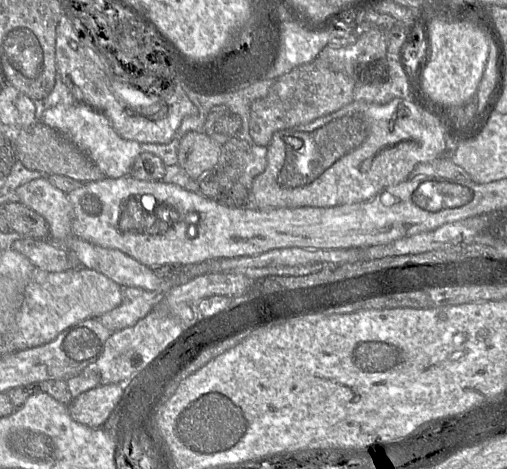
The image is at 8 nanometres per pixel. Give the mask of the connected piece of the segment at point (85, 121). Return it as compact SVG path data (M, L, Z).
M85 104L56 105L47 109L40 121L55 129L84 153L107 178L120 178L130 174L131 167L142 153L141 143L122 138L111 126L104 114L96 112Z

